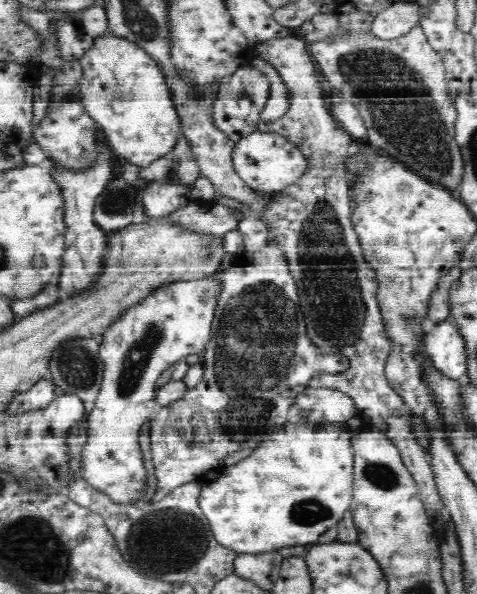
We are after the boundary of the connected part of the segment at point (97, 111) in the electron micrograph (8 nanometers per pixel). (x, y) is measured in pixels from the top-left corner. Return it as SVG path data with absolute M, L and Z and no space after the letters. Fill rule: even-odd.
M108 35L96 38L94 45L80 57L79 62L83 67L83 78L78 89L81 100L102 129L114 153L143 168L175 150L181 136L180 116L172 103L158 64L144 50L130 41Z

